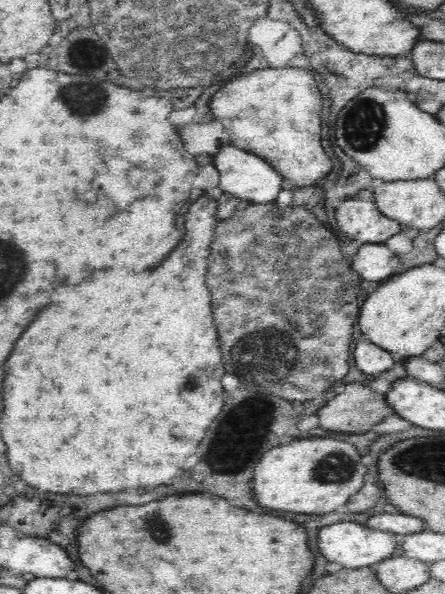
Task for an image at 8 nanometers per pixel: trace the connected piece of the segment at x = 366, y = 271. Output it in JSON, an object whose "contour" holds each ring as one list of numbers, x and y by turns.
{"contour":[[365,243,352,255,350,264,360,279,377,282,395,274,400,258,386,243]]}

